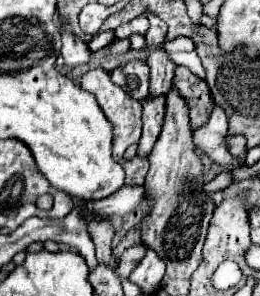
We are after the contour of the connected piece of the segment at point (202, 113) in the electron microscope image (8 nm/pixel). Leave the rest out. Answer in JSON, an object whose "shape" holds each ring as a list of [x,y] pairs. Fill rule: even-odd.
{"shape":[[[176,67],[172,83],[188,105],[192,131],[206,125],[212,111],[212,95],[208,91],[208,85],[202,79],[198,79],[188,67]]]}

